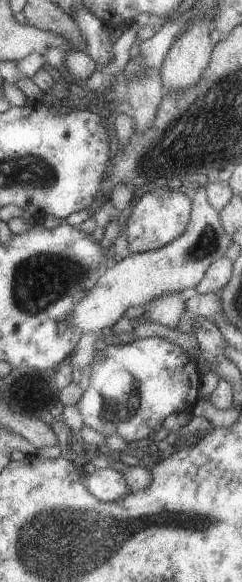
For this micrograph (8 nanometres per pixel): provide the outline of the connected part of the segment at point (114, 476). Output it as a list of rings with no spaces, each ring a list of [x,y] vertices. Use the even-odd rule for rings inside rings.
[[[88,469],[82,477],[85,489],[102,502],[119,501],[129,493],[123,475],[114,469]]]

